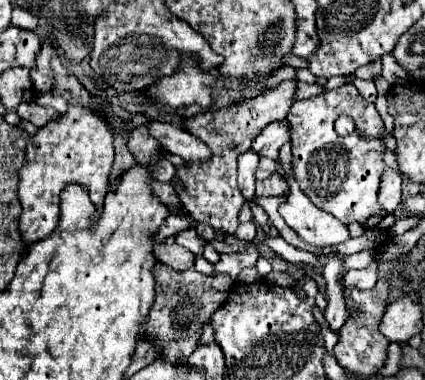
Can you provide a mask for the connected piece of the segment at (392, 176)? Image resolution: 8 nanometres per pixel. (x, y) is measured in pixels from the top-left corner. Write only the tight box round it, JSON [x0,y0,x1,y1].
[378,168,402,212]

